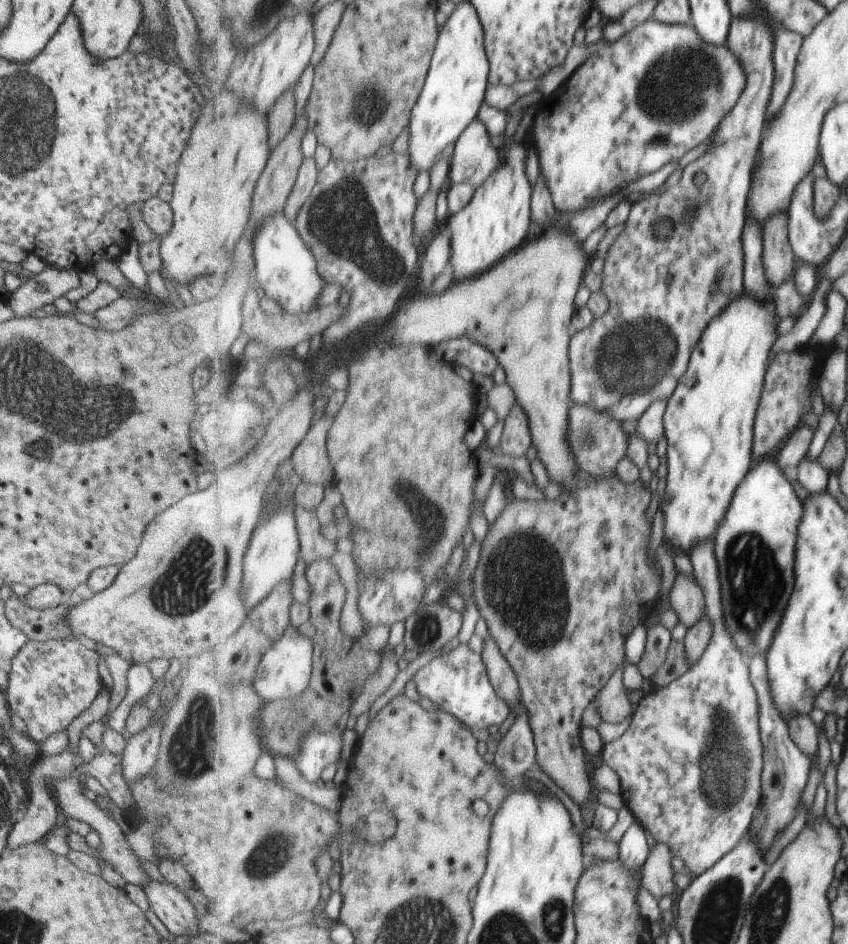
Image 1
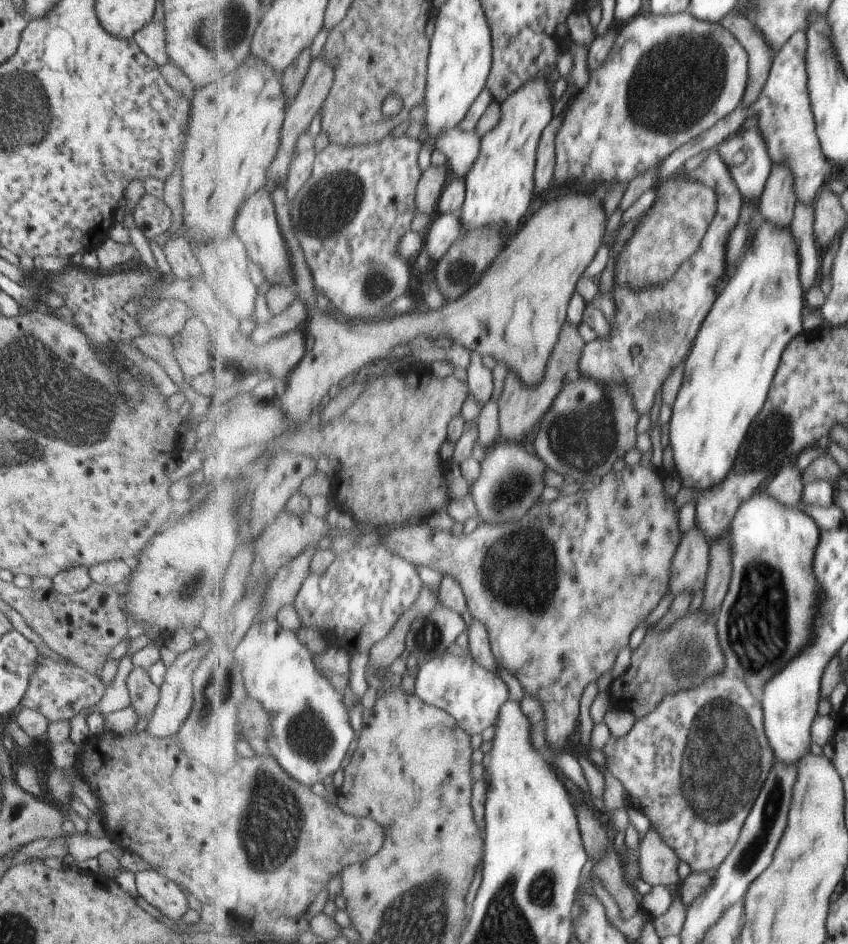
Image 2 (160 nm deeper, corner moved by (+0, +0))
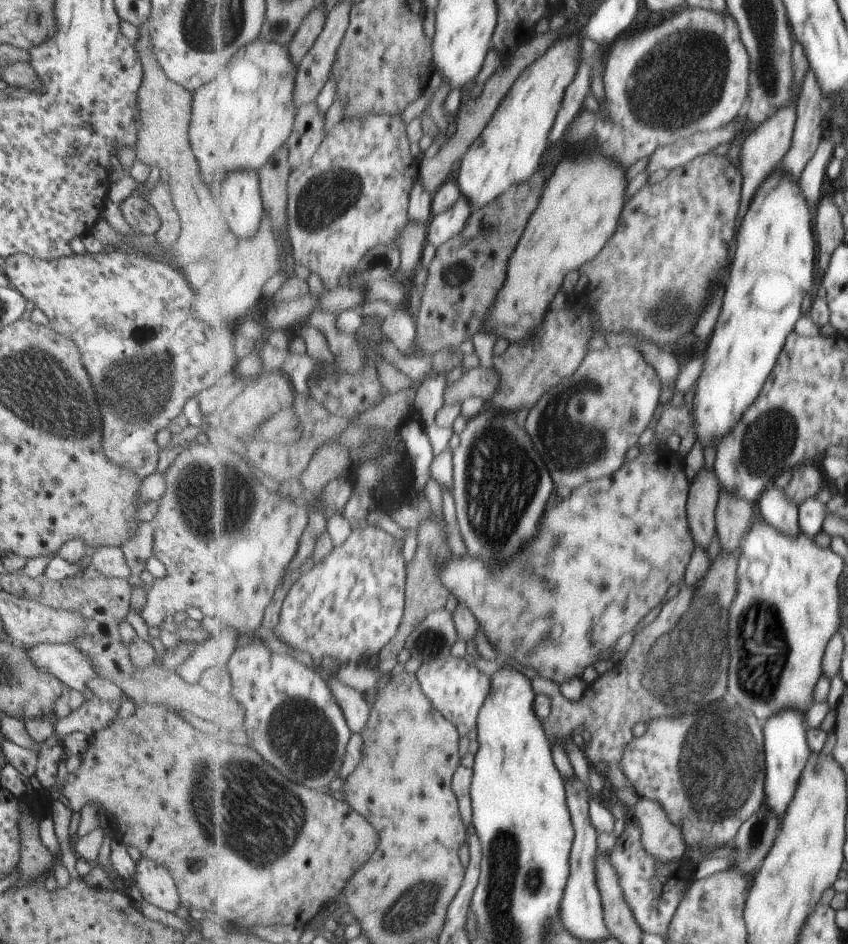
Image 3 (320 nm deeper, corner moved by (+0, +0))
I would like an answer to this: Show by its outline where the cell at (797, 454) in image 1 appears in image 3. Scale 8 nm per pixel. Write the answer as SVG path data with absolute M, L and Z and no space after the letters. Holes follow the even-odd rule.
M772 485L764 492L759 501L763 519L776 527L781 534L796 537L800 532L799 505L792 503L784 493L784 488L775 490Z

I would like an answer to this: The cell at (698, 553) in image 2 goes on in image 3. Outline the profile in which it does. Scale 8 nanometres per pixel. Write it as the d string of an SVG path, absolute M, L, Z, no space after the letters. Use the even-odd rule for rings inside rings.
M702 467L690 484L688 493L688 519L697 547L709 548L713 536L718 534L716 510L720 501L720 478L714 469Z

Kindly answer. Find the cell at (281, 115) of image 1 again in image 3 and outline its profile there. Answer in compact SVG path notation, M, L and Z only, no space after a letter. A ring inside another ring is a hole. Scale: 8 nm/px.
M321 1L312 13L308 14L308 17L304 20L304 24L301 24L299 30L291 40L290 54L294 63L299 66L300 62L307 56L307 53L313 48L317 37L323 30L327 8L325 8L325 2Z

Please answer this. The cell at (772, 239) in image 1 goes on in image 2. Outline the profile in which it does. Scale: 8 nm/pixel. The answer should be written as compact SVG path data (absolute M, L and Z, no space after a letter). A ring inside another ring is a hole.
M775 164L760 202L760 218L791 229L798 198L795 176L789 166Z

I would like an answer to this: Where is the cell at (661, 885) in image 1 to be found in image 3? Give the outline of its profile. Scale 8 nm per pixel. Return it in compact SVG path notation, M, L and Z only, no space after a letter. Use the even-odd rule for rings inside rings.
M640 797L631 815L641 827L644 847L652 855L667 864L685 856L688 844L684 830L669 818L657 799Z

